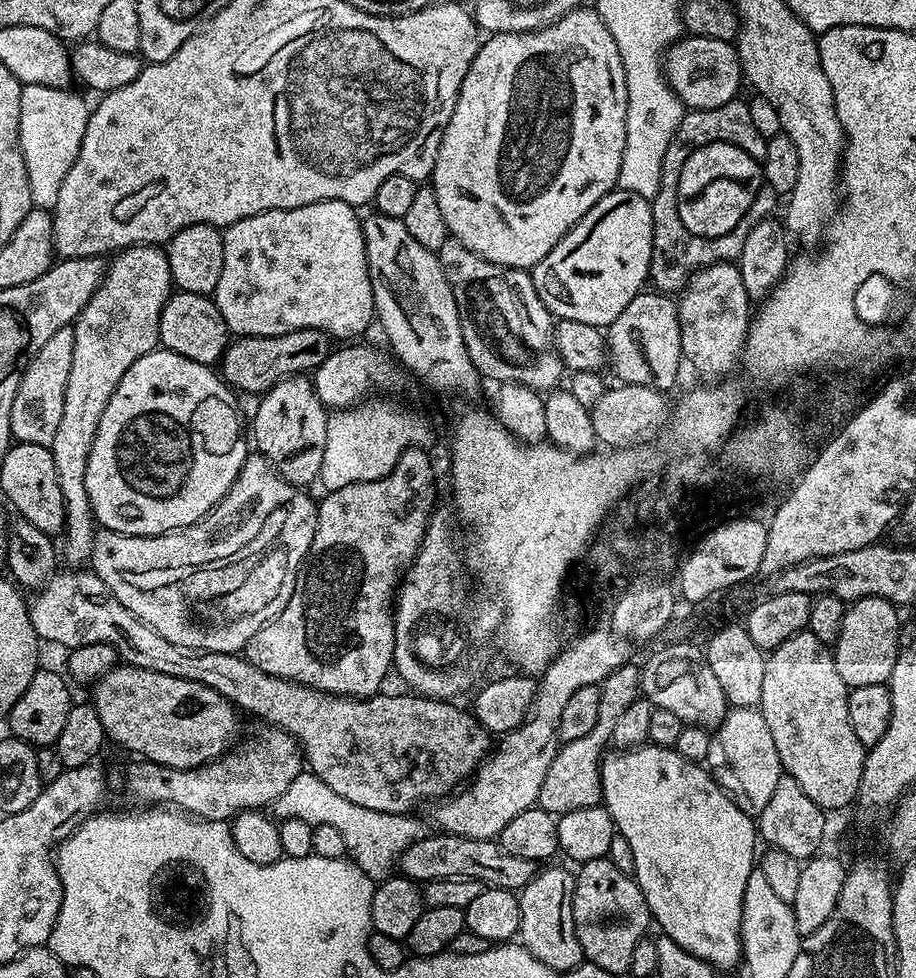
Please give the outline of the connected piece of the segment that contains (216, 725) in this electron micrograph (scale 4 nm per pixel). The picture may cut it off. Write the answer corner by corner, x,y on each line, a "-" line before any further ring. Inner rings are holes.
121,663
95,681
92,690
90,703
98,710
98,718
102,718
105,737
111,743
113,740
121,744
128,752
137,752
140,755
137,757
147,763
161,764
167,768
200,768
212,760
220,759
233,745
237,709
210,686
202,686
202,682
170,678
170,674
158,674
154,670
142,670
138,666

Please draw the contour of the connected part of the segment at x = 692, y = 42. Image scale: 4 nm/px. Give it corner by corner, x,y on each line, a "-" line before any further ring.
685,35
677,40
664,57
664,75
688,110
722,106
737,99
739,92
736,91
742,85
740,59
735,47
729,42
718,42
718,38

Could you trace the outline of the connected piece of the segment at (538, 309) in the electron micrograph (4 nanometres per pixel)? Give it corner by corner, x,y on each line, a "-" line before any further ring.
451,238
442,242
438,255
458,306
470,362
481,377
489,376
500,384
530,386
541,394
559,389
566,369
556,349
557,325
552,311
538,298
531,275
523,268
503,268
490,262

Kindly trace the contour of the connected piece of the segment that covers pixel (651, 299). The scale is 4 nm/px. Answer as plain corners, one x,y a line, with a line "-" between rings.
642,290
614,318
614,322
606,329
606,339
608,341
608,358
610,368
616,371
616,380
626,384
637,384
638,386
650,386
661,390
669,390
676,384
676,379
680,376
680,364
684,360
682,350
682,334
680,333
680,319
676,309
677,301
671,295
655,290

